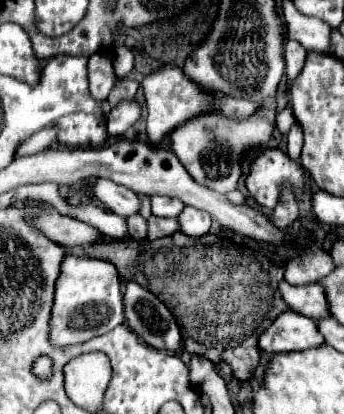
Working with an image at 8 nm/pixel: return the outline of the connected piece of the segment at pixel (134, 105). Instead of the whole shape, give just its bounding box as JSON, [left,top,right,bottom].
[108,101,140,137]

